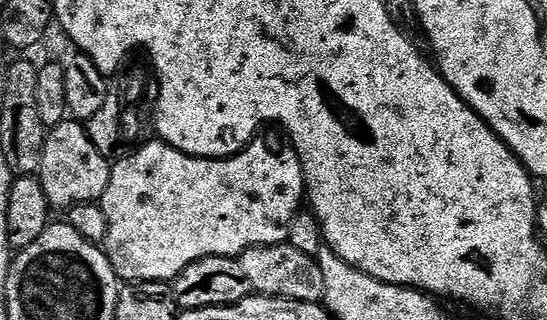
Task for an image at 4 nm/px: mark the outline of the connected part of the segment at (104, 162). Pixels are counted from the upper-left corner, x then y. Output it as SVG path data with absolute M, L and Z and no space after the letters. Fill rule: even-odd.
M74 119L54 126L43 140L43 154L37 178L44 188L45 199L50 208L57 211L72 209L74 205L95 203L109 187L112 162L93 147L86 128Z

